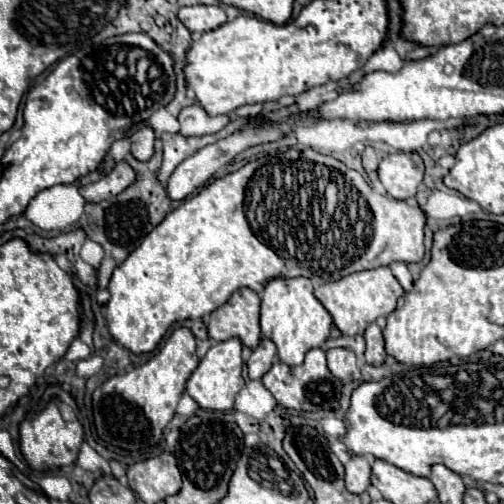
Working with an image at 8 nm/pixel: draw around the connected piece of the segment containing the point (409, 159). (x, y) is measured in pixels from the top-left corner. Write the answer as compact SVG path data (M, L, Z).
M393 153L379 163L379 181L393 199L415 197L423 181L423 159L417 153Z

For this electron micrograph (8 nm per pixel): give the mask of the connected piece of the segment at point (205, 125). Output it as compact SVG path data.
M199 105L185 107L185 109L179 113L177 119L179 119L179 123L181 123L179 133L185 135L185 137L217 133L217 131L221 131L221 129L229 123L229 117L227 117L227 115L211 117L211 115L207 115Z

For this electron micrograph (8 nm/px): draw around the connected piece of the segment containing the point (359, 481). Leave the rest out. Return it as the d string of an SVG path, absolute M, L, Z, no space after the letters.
M351 455L345 465L345 485L351 493L361 495L371 485L371 463L367 457Z

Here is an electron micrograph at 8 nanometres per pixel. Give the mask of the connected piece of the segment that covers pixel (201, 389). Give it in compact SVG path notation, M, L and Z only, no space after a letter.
M229 339L223 343L213 345L207 355L201 359L199 367L187 381L187 393L197 401L203 409L213 411L231 411L235 403L235 395L243 389L243 359L241 359L241 341Z

